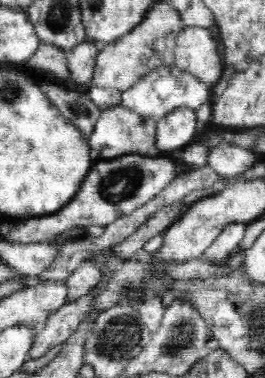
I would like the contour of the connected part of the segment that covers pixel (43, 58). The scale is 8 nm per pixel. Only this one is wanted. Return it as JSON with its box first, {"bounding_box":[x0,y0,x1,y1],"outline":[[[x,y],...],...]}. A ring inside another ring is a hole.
{"bounding_box":[25,43,67,81],"outline":[[[40,43],[31,58],[25,62],[26,68],[27,70],[43,70],[50,76],[59,78],[59,81],[65,81],[67,69],[65,69],[64,56],[65,52],[61,49],[47,43]]]}

